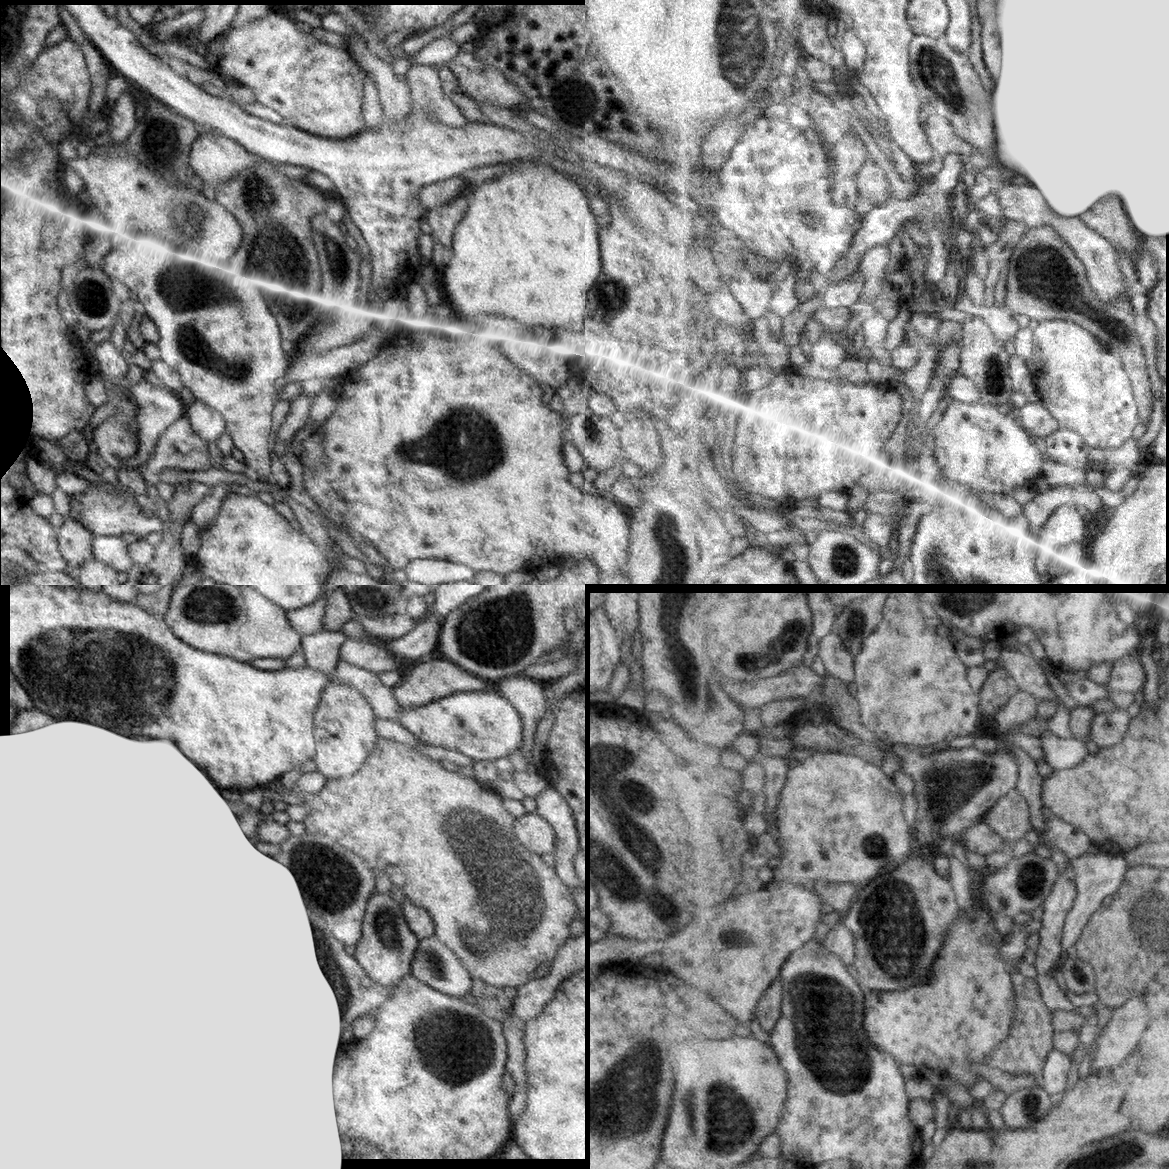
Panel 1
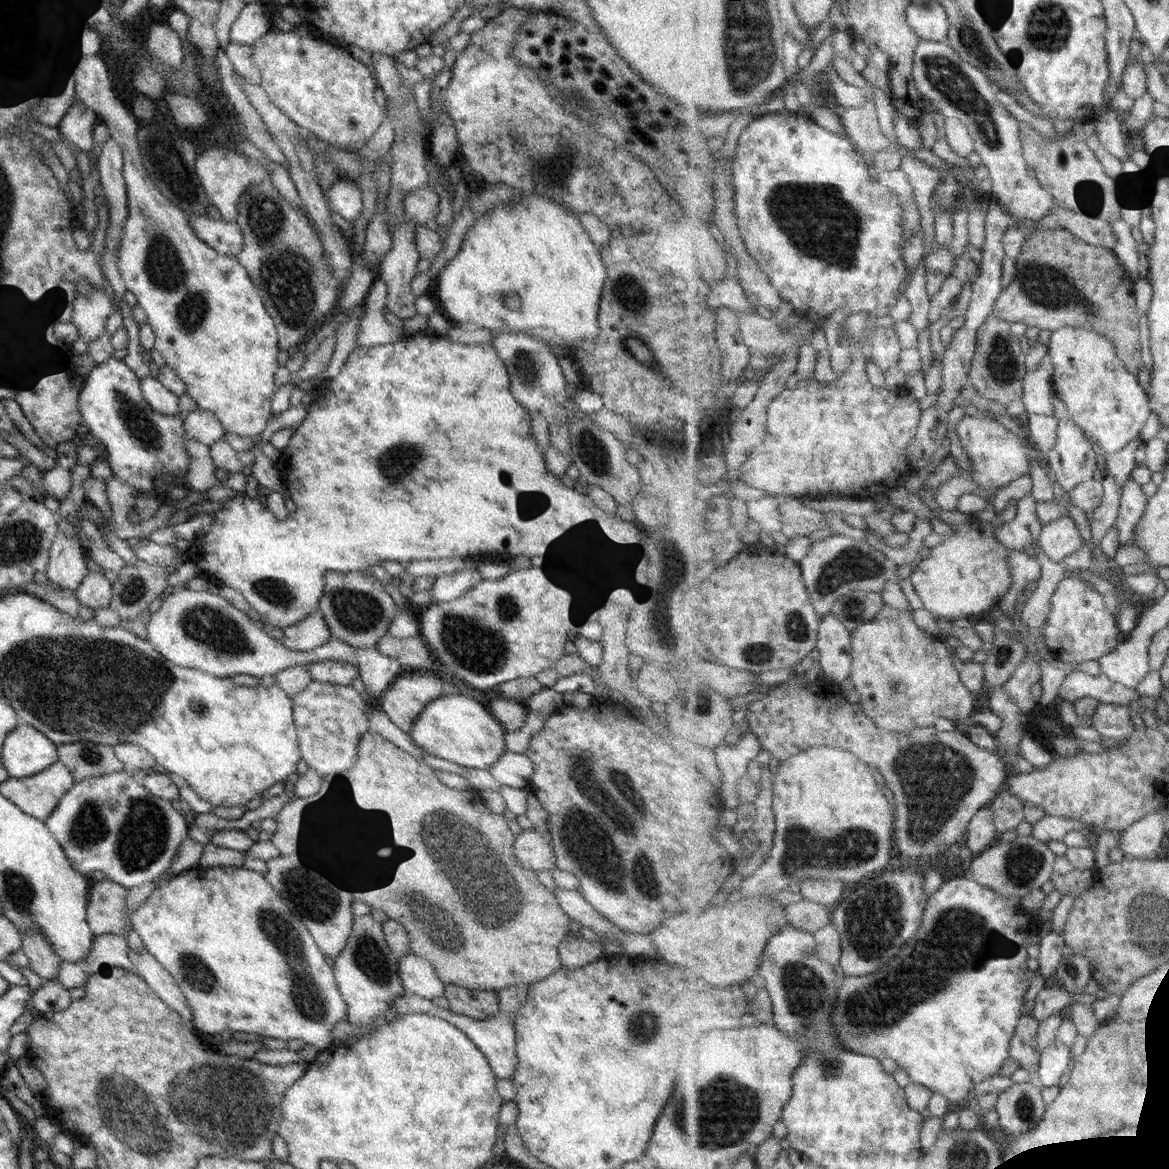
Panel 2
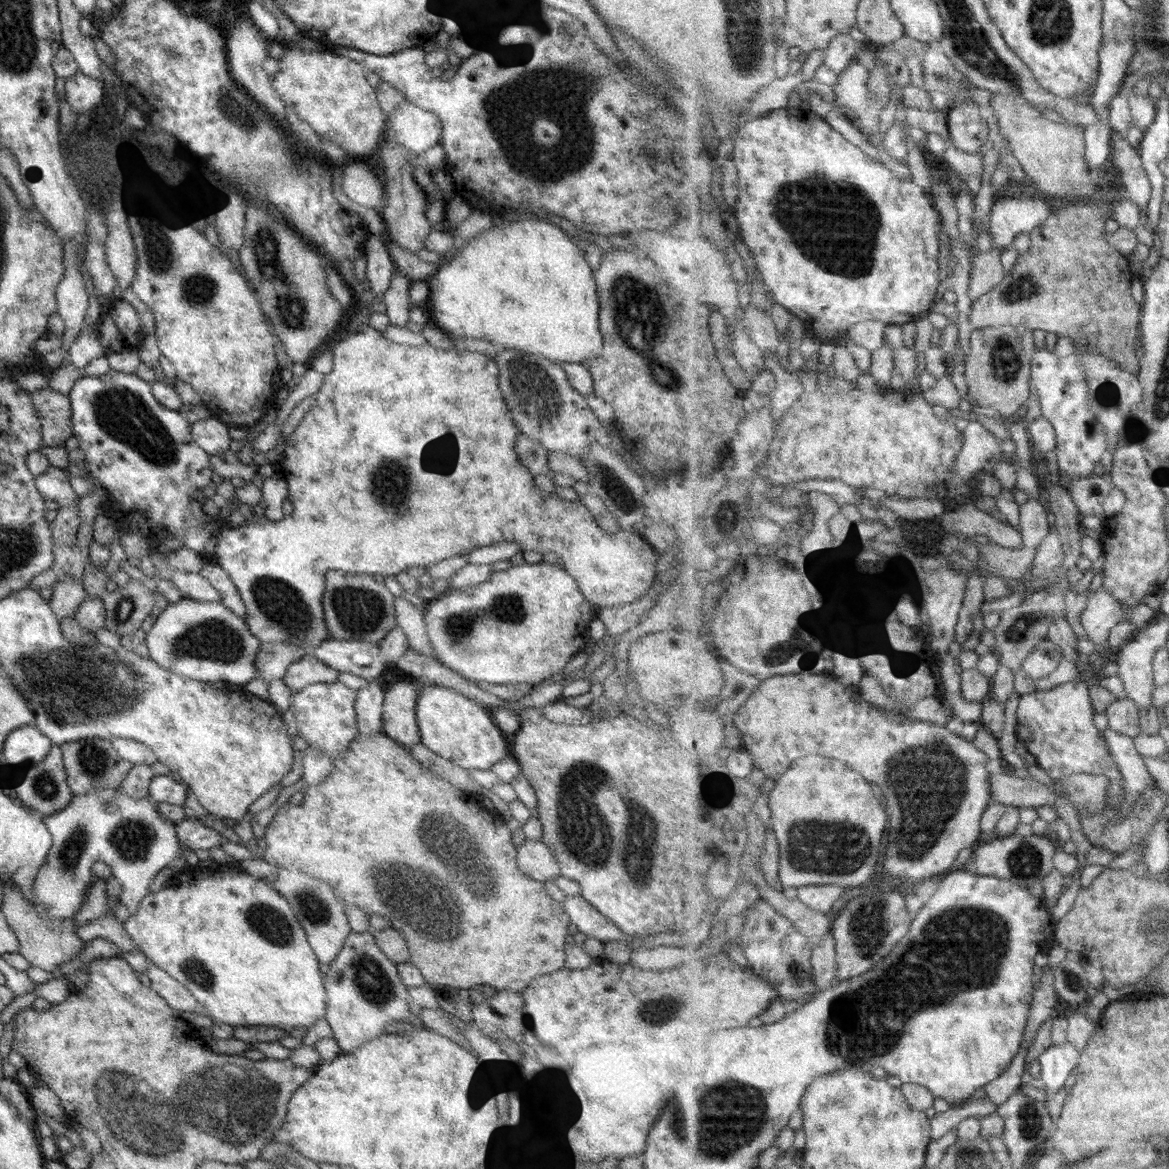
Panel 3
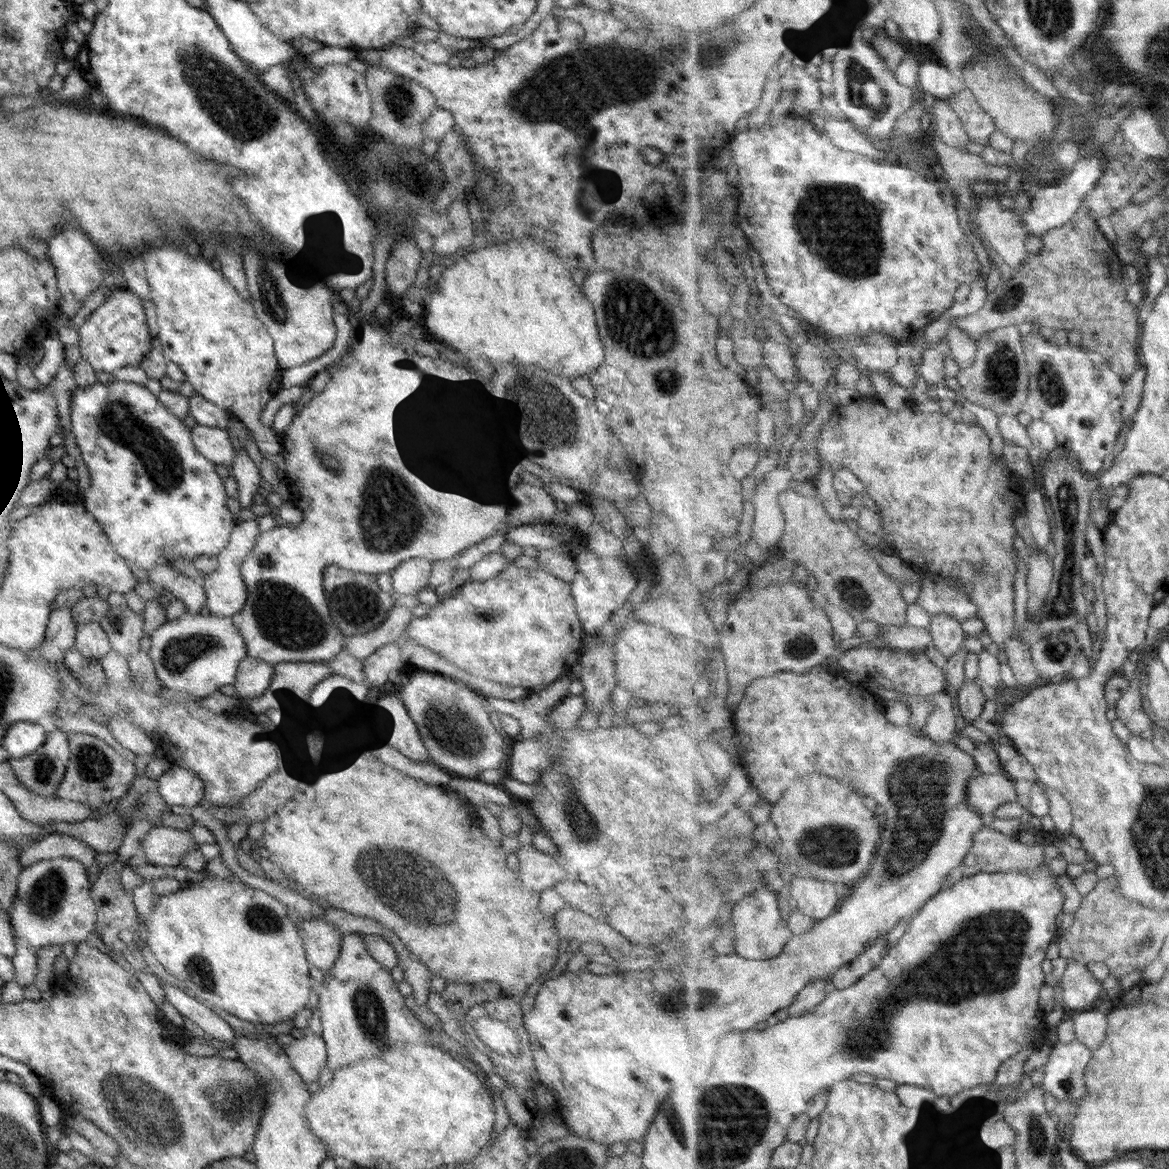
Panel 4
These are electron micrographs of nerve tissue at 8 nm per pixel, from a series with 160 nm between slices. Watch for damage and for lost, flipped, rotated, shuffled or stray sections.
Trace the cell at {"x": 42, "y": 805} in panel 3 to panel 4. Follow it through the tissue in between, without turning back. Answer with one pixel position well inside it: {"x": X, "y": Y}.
{"x": 41, "y": 771}

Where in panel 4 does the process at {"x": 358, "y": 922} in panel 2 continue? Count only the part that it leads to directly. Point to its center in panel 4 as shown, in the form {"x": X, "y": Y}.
{"x": 362, "y": 1014}

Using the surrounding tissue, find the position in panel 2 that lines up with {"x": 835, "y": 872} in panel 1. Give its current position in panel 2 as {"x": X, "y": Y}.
{"x": 826, "y": 862}

